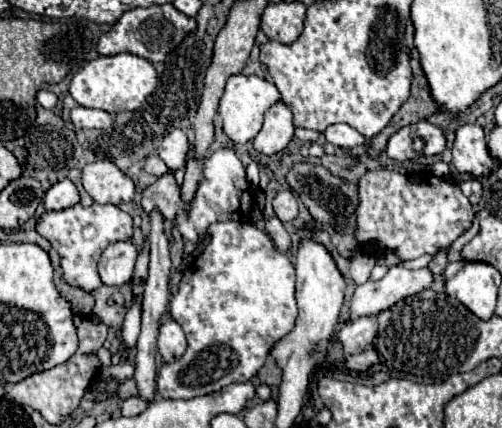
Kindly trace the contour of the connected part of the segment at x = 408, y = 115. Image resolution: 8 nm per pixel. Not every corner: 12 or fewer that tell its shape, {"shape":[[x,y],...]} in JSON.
{"shape":[[410,52],[412,86],[390,124],[370,140],[370,156],[378,156],[400,128],[438,112],[418,62]]}

